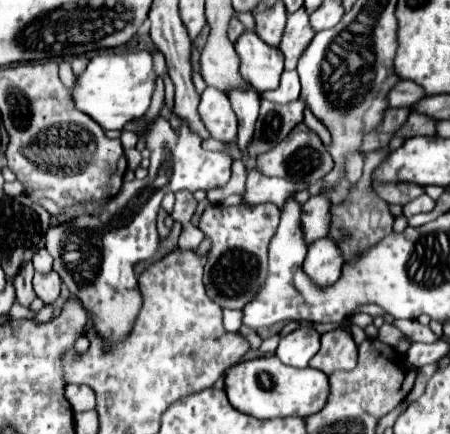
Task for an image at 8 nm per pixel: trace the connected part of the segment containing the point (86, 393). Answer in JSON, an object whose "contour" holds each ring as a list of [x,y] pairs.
{"contour":[[[67,384],[65,386],[65,396],[69,404],[73,406],[75,412],[83,410],[95,410],[95,394],[89,386],[77,386],[77,384]]]}

